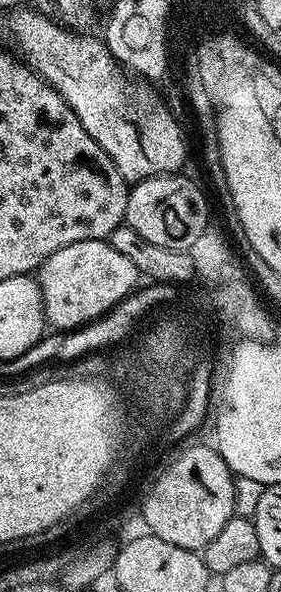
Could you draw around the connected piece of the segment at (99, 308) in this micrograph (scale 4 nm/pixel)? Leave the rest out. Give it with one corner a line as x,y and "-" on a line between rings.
81,241
60,247
36,270
38,286
42,288
42,306
46,320
55,330
69,331
110,312
140,285
140,276
132,261
120,255
105,241

